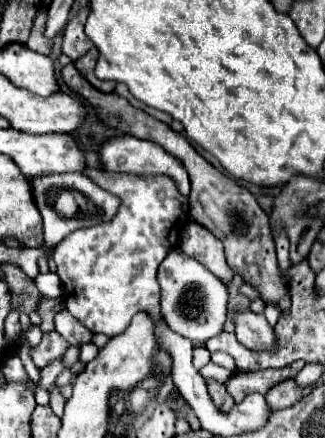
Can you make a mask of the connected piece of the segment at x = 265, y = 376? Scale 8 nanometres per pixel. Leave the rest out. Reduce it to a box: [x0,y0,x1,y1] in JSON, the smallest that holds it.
[226,362,304,402]

